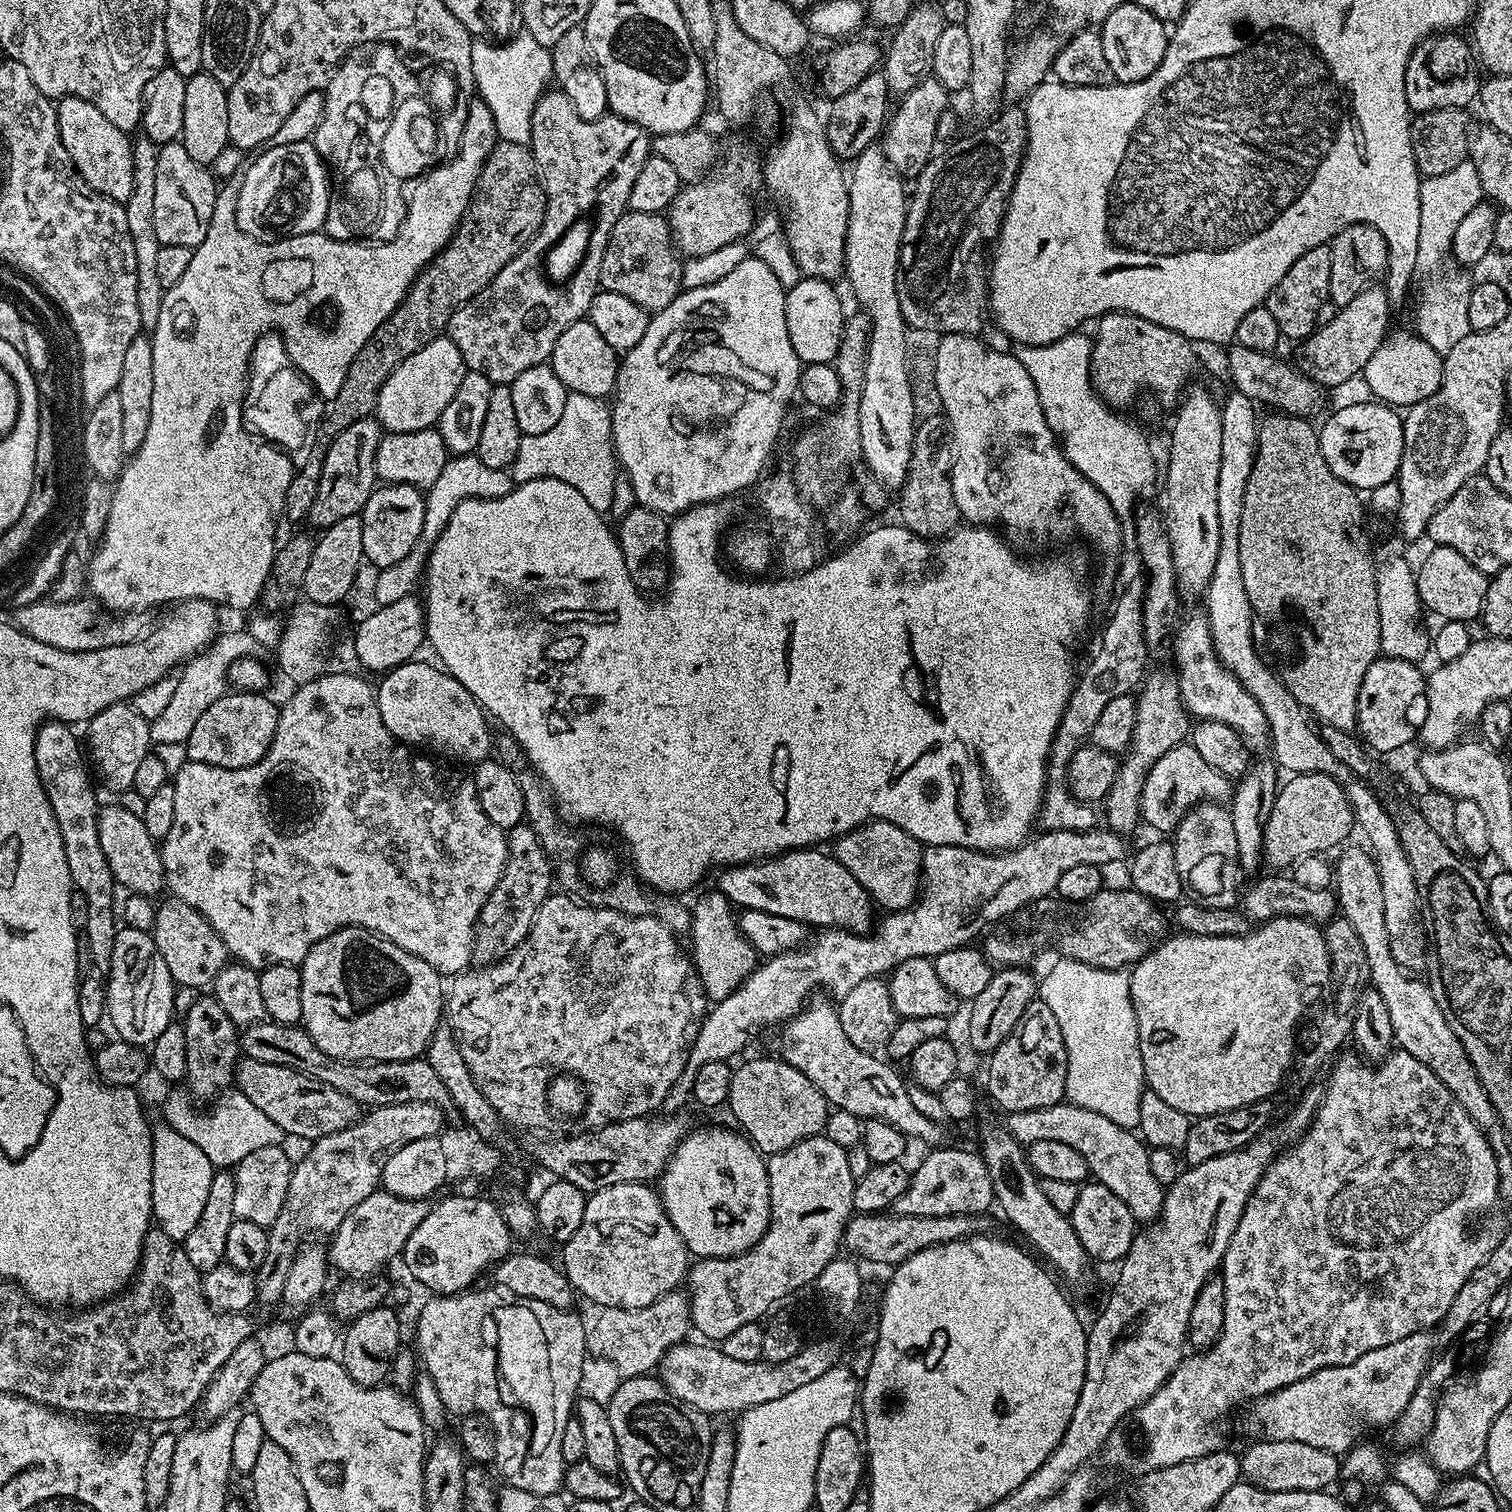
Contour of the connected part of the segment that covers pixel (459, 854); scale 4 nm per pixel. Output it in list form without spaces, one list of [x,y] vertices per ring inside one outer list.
[[[326,671],[316,680],[299,685],[292,700],[283,701],[278,730],[274,730],[274,742],[270,742],[270,750],[266,750],[257,764],[245,768],[219,768],[188,760],[177,772],[175,769],[174,826],[170,826],[170,834],[159,841],[164,883],[171,895],[186,902],[186,906],[194,906],[194,910],[214,926],[233,961],[257,970],[275,964],[298,966],[306,954],[310,954],[310,946],[322,942],[322,938],[334,934],[334,930],[353,927],[369,928],[394,942],[394,946],[402,946],[402,950],[422,958],[422,962],[430,962],[436,972],[452,978],[473,963],[476,923],[490,890],[494,890],[498,878],[502,878],[508,857],[508,838],[505,829],[494,826],[494,822],[486,818],[471,779],[464,777],[463,780],[458,773],[439,768],[435,759],[392,737],[382,722],[382,714],[378,714],[376,688],[356,675],[355,671]]]

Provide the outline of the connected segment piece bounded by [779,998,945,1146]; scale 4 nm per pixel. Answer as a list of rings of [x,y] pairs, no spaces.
[[[823,999],[805,1004],[783,1025],[779,1052],[782,1059],[802,1070],[802,1074],[822,1090],[833,1109],[849,1111],[865,1121],[885,1120],[913,1141],[932,1144],[928,1146],[943,1145],[945,1129],[918,1114],[914,1102],[910,1102],[909,1085],[891,1068],[893,1065],[887,1059],[879,1060],[879,1055],[858,1050],[842,1030],[837,1005],[831,999]]]

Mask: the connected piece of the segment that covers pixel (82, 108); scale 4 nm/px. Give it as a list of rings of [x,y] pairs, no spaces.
[[[73,96],[63,97],[56,104],[56,117],[62,146],[66,146],[78,174],[82,174],[98,194],[121,202],[128,200],[134,188],[134,158],[129,133],[118,130],[98,106]]]

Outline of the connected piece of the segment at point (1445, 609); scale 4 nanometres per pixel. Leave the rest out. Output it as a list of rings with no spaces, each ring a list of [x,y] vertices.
[[[1439,546],[1429,547],[1428,557],[1421,562],[1416,572],[1416,585],[1420,595],[1421,605],[1428,608],[1434,615],[1440,616],[1441,621],[1462,620],[1472,622],[1479,617],[1484,610],[1484,599],[1488,589],[1489,577],[1474,562],[1462,558],[1458,550],[1441,548]]]

